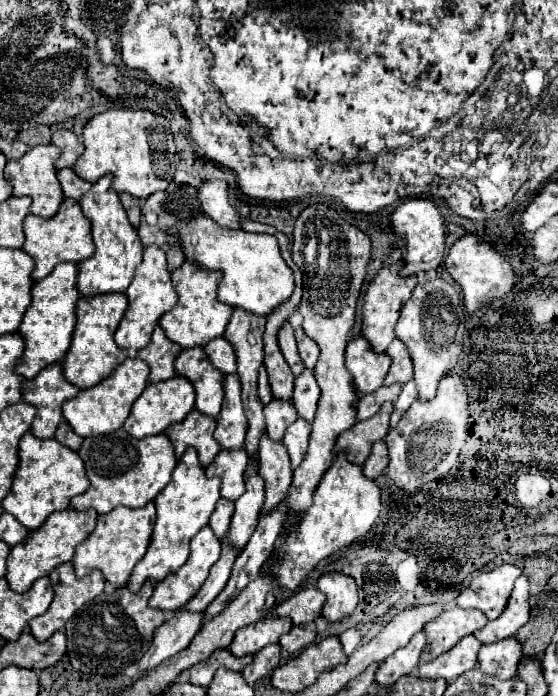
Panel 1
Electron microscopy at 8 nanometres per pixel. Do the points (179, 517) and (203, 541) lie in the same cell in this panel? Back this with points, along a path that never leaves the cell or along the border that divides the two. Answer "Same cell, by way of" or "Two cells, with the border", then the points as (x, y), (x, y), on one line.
Two cells, with the border (155, 583), (161, 582), (166, 576), (176, 572), (186, 563), (190, 555), (190, 540), (208, 525)

